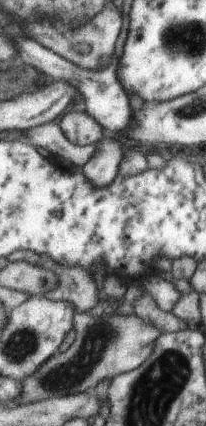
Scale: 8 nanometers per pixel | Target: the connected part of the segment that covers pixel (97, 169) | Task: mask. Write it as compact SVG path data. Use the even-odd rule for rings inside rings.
M111 133L99 141L99 153L91 157L91 161L82 169L85 177L93 182L97 189L111 185L117 179L121 159L123 158L123 149L121 141L117 137L111 137Z

